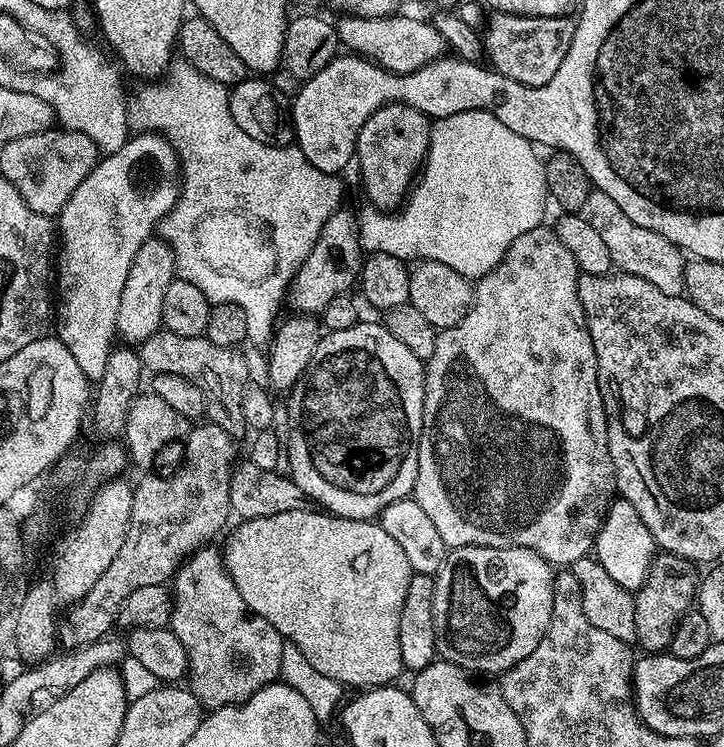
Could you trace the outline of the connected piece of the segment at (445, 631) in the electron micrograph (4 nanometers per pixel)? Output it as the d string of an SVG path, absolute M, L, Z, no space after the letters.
M490 546L454 548L444 557L444 565L434 579L436 655L441 660L457 664L469 674L502 674L508 668L522 662L522 658L526 658L526 654L530 654L530 650L534 650L534 646L542 642L550 626L554 568L534 550Z

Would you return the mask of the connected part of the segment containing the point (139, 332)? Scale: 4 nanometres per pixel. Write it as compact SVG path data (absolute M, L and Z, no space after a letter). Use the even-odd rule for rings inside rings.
M153 238L138 249L134 262L130 262L130 274L126 274L126 286L122 286L122 302L118 302L116 330L121 341L139 346L146 338L161 331L162 298L166 298L166 290L175 276L174 253L167 240Z

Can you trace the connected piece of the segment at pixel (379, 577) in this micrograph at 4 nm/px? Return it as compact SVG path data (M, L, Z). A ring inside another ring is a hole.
M286 510L286 514L270 514L270 518L240 520L237 528L231 529L228 545L223 545L224 565L242 594L242 602L254 614L266 618L274 630L278 630L285 641L298 650L326 678L334 678L341 684L348 684L352 690L367 690L391 685L405 671L402 650L398 650L398 618L402 614L402 602L406 602L406 590L410 590L410 578L414 575L402 546L372 520L347 520L323 510ZM338 600L366 600L366 640L364 644L346 642L342 634L332 632L338 624L332 624L334 614L324 612L324 602Z

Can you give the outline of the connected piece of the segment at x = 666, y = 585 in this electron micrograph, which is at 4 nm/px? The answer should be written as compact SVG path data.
M661 551L653 559L648 576L642 587L635 589L634 626L635 643L641 644L648 654L660 654L672 643L672 629L693 607L698 591L698 568L691 560L676 556L673 552Z

